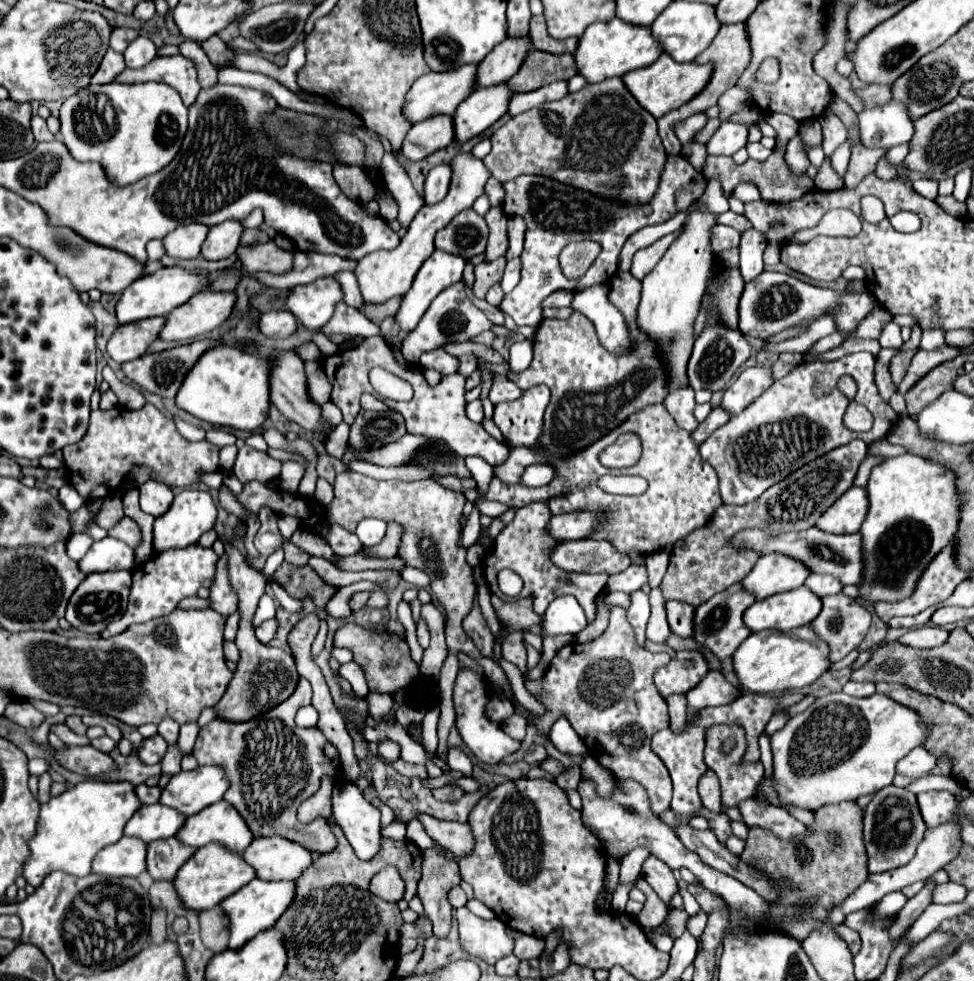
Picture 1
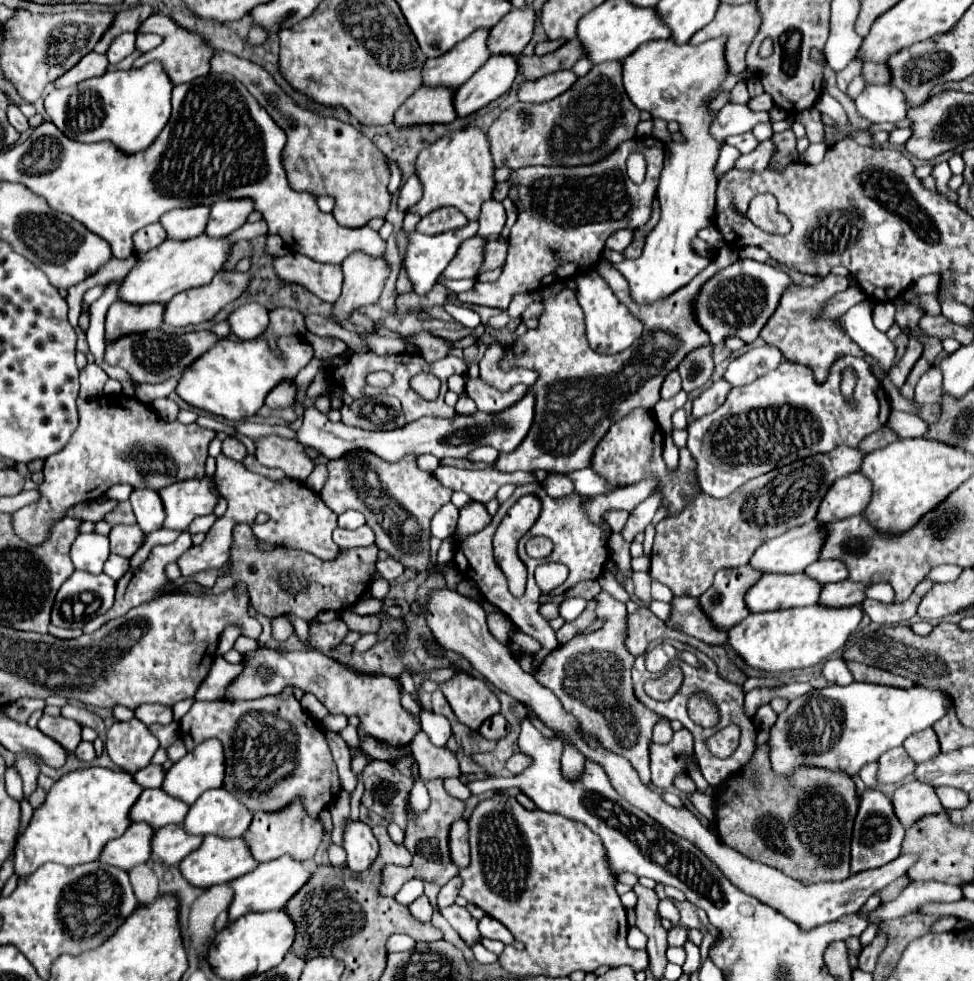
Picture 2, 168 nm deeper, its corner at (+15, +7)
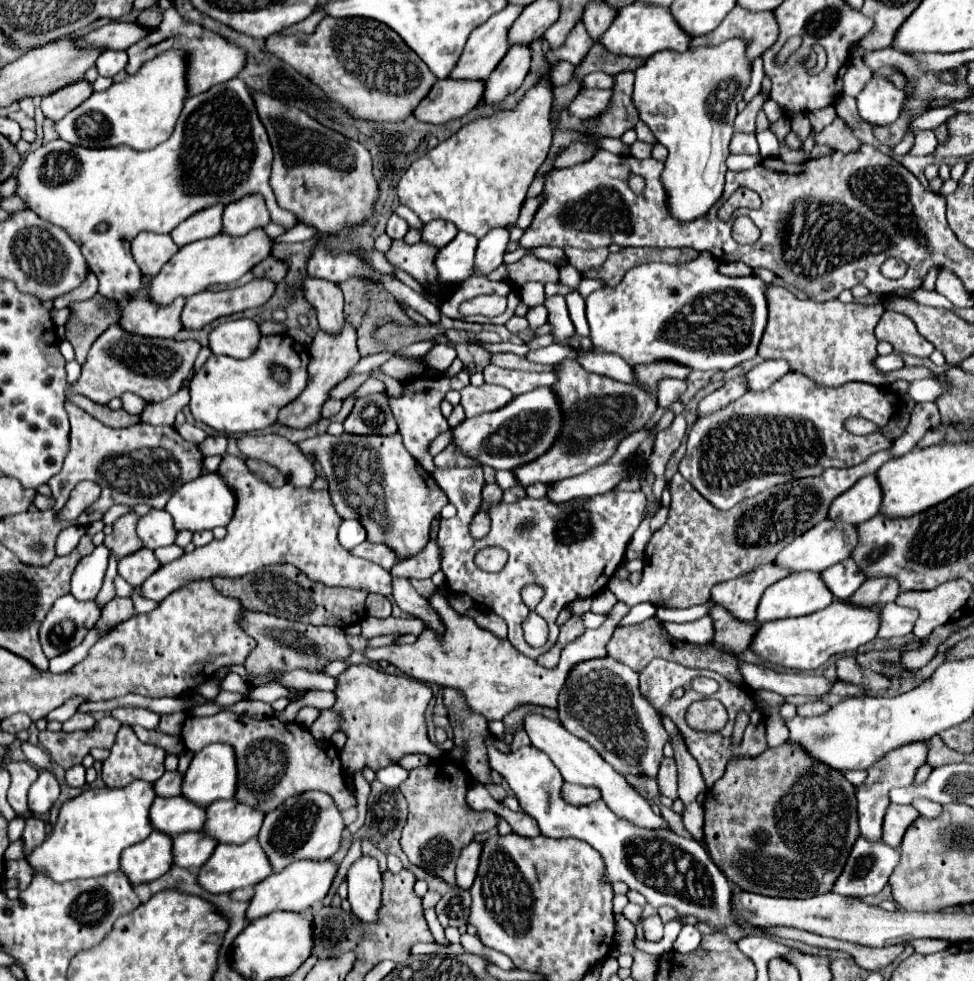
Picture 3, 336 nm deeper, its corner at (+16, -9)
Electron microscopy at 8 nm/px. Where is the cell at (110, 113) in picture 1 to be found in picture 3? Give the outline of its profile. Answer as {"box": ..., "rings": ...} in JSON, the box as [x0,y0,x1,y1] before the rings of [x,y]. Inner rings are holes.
{"box":[54,50,186,150],"rings":[[[170,50],[146,62],[136,76],[112,84],[104,92],[94,92],[78,108],[54,124],[58,136],[84,148],[130,146],[134,150],[152,150],[170,138],[176,118],[186,98],[186,58],[184,52]]]}

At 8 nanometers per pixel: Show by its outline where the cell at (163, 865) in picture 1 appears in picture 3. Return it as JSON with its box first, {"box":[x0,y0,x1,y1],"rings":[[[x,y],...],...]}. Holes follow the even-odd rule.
{"box":[172,832,216,870],"rings":[[[184,832],[172,838],[172,860],[174,866],[196,870],[214,852],[216,840],[204,836],[202,832]]]}

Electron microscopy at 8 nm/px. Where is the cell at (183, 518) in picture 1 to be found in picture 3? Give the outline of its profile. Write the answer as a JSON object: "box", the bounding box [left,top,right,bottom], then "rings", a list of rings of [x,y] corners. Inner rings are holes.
{"box":[164,474,236,532],"rings":[[[202,474],[200,478],[176,490],[164,510],[174,518],[174,528],[178,532],[182,530],[198,532],[198,530],[214,530],[216,526],[226,526],[234,514],[234,504],[236,504],[236,498],[232,490],[222,482],[218,474]]]}

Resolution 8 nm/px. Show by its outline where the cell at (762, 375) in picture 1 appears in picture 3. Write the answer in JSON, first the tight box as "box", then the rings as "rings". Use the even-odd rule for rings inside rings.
{"box":[744,360,790,392],"rings":[[[764,360],[756,364],[752,370],[748,370],[744,378],[746,378],[748,390],[760,392],[760,390],[766,390],[772,382],[780,380],[788,372],[790,372],[790,366],[784,360]]]}

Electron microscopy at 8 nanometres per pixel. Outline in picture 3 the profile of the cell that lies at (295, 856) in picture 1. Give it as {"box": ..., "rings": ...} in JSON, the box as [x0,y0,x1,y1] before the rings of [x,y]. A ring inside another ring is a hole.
{"box":[258,792,344,872],"rings":[[[304,792],[266,814],[258,842],[270,860],[272,872],[280,872],[296,860],[328,860],[340,846],[342,830],[344,822],[334,800],[324,792]]]}

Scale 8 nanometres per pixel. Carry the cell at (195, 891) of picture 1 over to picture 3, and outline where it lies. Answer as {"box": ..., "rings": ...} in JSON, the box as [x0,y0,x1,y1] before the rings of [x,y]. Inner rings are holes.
{"box":[198,838,272,894],"rings":[[[252,838],[252,840],[248,840],[246,844],[240,844],[240,846],[218,844],[216,850],[212,852],[212,856],[206,860],[206,864],[198,870],[198,884],[210,894],[224,894],[224,892],[232,892],[236,888],[254,886],[270,874],[272,874],[272,868],[270,868],[266,854],[262,852],[258,840]]]}

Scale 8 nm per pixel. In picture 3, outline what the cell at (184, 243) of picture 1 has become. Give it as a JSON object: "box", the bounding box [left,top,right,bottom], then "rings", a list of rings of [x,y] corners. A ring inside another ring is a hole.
{"box":[170,204,222,246],"rings":[[[216,204],[214,208],[208,208],[204,212],[196,212],[192,214],[188,220],[184,220],[182,224],[178,224],[170,236],[178,246],[186,246],[190,242],[196,240],[204,240],[204,238],[212,238],[216,234],[222,232],[222,204]]]}

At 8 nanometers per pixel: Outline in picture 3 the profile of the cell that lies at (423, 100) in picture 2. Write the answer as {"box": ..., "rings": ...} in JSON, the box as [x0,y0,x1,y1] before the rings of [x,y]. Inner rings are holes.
{"box":[412,80,484,124],"rings":[[[436,80],[412,116],[428,124],[448,124],[466,116],[480,102],[482,92],[484,82],[478,80]]]}

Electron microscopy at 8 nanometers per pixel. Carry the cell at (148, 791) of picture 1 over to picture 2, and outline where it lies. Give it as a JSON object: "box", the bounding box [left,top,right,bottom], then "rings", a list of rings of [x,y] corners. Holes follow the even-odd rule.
{"box":[133,764,165,788],"rings":[[[149,764],[141,772],[135,772],[133,776],[143,788],[161,788],[161,784],[165,780],[165,768],[157,766],[157,764]]]}

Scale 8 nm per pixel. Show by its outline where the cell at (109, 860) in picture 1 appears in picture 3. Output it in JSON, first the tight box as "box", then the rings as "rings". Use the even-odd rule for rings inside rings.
{"box":[120,832,172,884],"rings":[[[152,832],[146,840],[124,850],[120,870],[128,876],[130,884],[152,882],[172,868],[172,838],[162,832]]]}

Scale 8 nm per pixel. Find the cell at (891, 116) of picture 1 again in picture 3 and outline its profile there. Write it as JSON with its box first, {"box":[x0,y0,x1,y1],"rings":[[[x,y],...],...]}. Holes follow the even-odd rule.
{"box":[858,78,906,126],"rings":[[[876,78],[858,94],[858,114],[872,126],[890,126],[898,120],[906,92],[898,90],[890,80]]]}

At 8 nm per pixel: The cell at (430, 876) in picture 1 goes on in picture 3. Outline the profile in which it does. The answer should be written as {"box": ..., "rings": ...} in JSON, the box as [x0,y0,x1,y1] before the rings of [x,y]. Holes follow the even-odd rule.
{"box":[400,758,496,886],"rings":[[[450,758],[430,760],[428,766],[410,770],[406,782],[400,784],[400,792],[408,800],[408,820],[402,832],[402,850],[412,864],[426,870],[432,876],[442,878],[450,886],[456,886],[454,868],[460,850],[474,840],[478,832],[486,832],[496,826],[494,812],[476,812],[468,808],[464,796],[468,790],[468,772],[464,764]]]}

